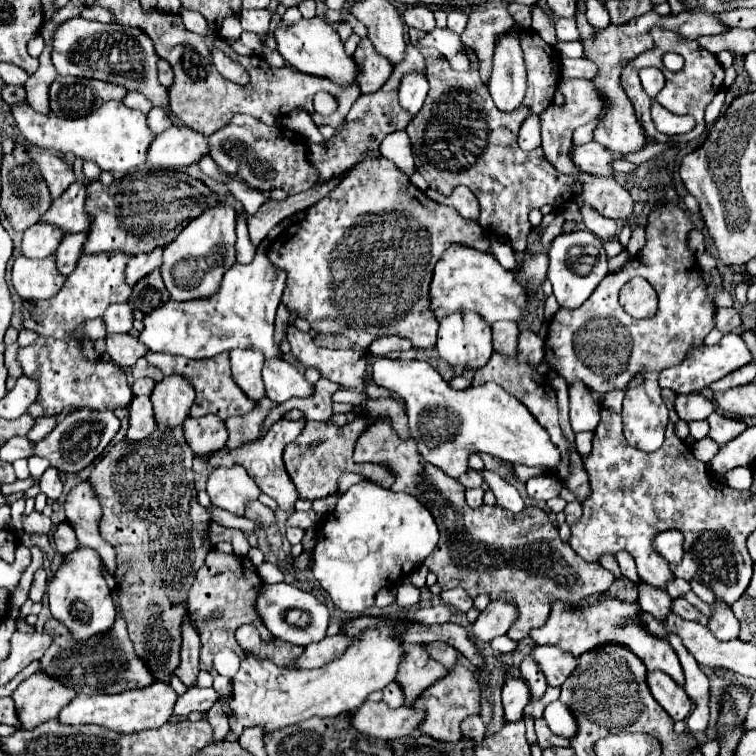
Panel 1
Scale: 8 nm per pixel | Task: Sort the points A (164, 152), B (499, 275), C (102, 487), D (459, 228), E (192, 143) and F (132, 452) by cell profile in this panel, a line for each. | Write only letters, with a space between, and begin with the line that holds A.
A E
B
C F
D

